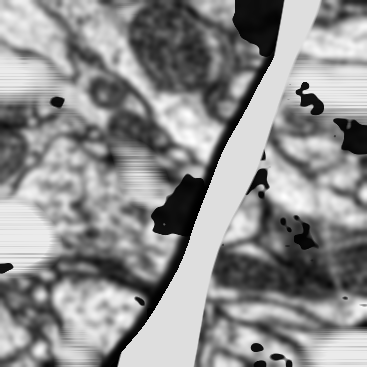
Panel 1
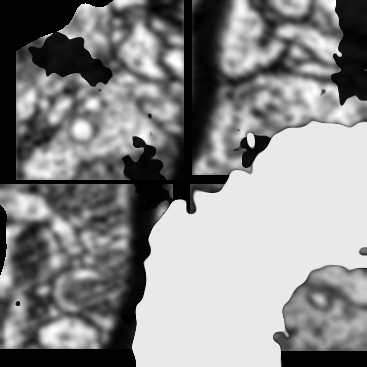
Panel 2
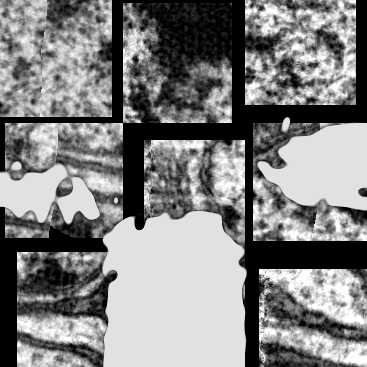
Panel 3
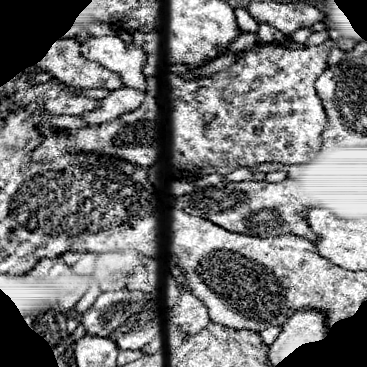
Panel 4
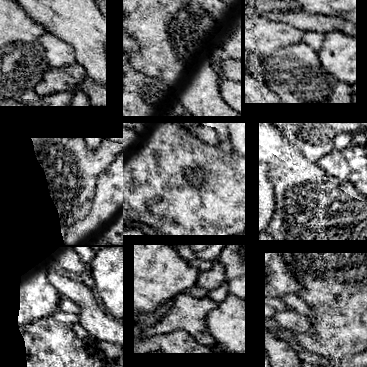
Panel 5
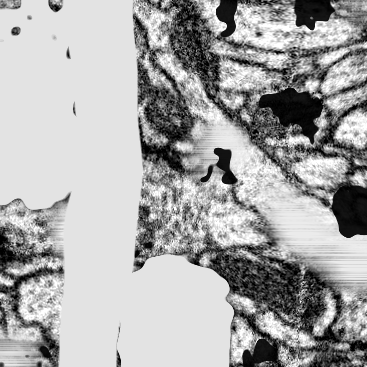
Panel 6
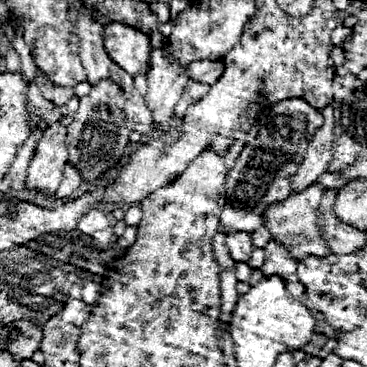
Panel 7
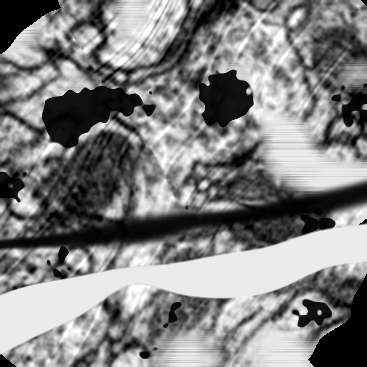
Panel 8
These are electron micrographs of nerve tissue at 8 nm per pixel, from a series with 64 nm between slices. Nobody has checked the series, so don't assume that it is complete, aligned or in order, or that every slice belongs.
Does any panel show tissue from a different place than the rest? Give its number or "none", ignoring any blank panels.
3

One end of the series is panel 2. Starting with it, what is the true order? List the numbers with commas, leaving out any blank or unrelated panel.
2, 5, 4, 1, 8, 6, 7

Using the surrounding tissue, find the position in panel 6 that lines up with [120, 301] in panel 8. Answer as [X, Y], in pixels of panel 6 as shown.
[329, 167]

